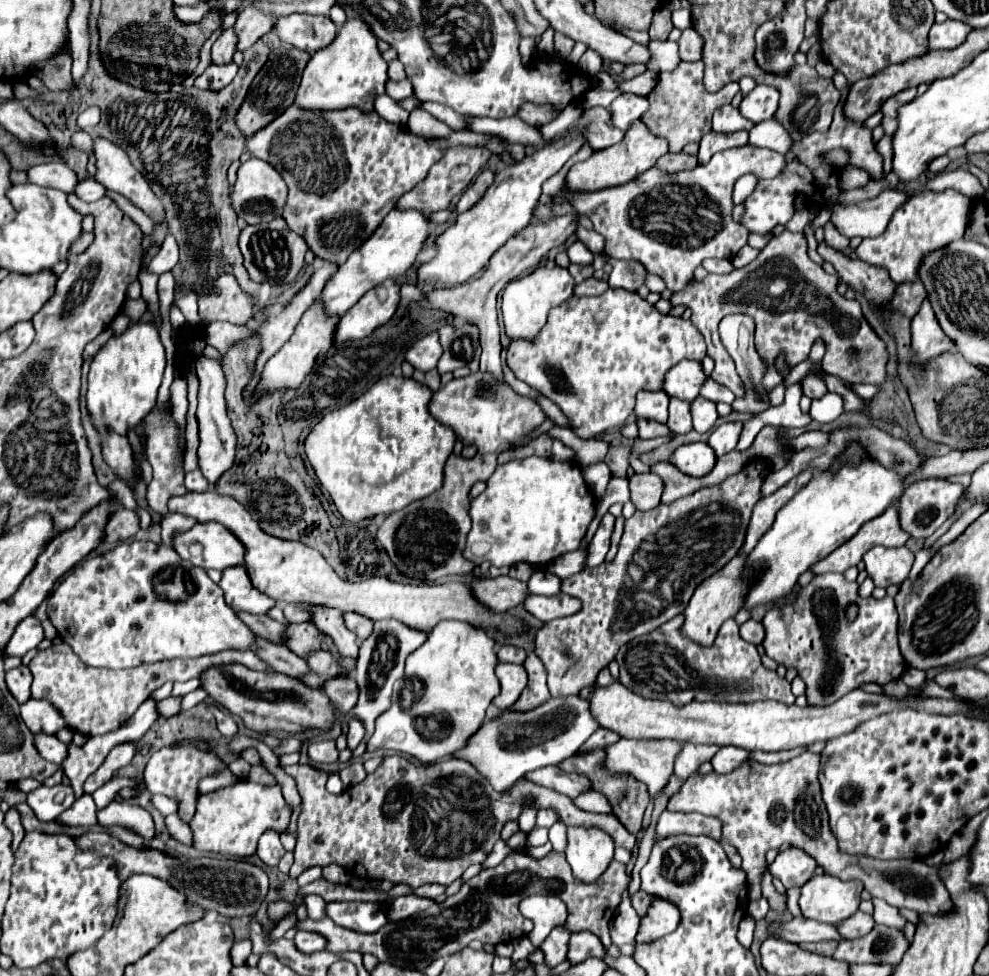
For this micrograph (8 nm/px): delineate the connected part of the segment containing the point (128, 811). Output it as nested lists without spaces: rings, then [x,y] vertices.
[[[112,801],[108,807],[98,811],[98,823],[102,827],[118,825],[130,829],[130,833],[138,833],[144,837],[144,841],[152,841],[154,833],[150,833],[150,815],[148,811],[142,811],[142,807],[132,807],[130,803],[118,803]]]

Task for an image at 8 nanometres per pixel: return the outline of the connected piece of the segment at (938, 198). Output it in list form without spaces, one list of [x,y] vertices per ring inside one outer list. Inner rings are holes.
[[[954,189],[922,191],[910,197],[910,201],[906,201],[896,209],[896,213],[890,219],[890,225],[880,237],[864,239],[858,245],[856,255],[870,265],[880,265],[888,269],[894,283],[916,281],[918,265],[926,253],[940,249],[954,239],[964,237],[966,221],[970,221],[970,205],[972,205],[972,199],[968,199],[966,195]]]

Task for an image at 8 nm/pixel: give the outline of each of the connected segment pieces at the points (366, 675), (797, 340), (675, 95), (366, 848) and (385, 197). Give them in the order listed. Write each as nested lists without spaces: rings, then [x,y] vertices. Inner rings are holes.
[[[376,621],[374,633],[366,641],[362,641],[358,665],[356,665],[356,671],[354,671],[354,679],[358,681],[358,687],[360,687],[360,697],[358,697],[356,707],[350,711],[350,715],[356,715],[356,717],[362,719],[364,729],[366,729],[366,739],[374,731],[374,719],[382,711],[386,711],[388,705],[390,705],[392,685],[404,673],[406,655],[412,653],[414,649],[418,649],[426,641],[426,637],[428,637],[428,633],[408,629],[398,621]]]
[[[784,231],[776,235],[752,263],[734,269],[730,275],[708,275],[704,281],[692,281],[684,291],[674,293],[672,297],[672,305],[686,305],[692,311],[690,319],[706,339],[708,355],[716,361],[710,377],[720,385],[726,385],[734,395],[742,395],[744,387],[738,377],[734,359],[722,347],[718,335],[718,323],[730,313],[744,313],[756,321],[756,347],[758,353],[770,363],[770,373],[764,379],[768,391],[782,381],[774,367],[778,353],[784,351],[788,365],[794,367],[808,359],[816,337],[822,337],[826,343],[822,365],[826,373],[842,377],[850,383],[882,385],[886,381],[886,343],[864,319],[860,303],[836,293],[838,277],[828,275],[808,257],[808,251],[804,249],[808,249],[804,233]],[[850,347],[858,347],[856,357],[848,353]]]
[[[682,61],[676,67],[676,71],[660,73],[656,87],[648,93],[650,107],[640,119],[654,135],[668,139],[670,153],[680,153],[686,143],[700,143],[700,139],[712,131],[712,125],[710,125],[712,113],[718,107],[730,103],[738,93],[738,83],[730,83],[722,87],[718,93],[708,93],[702,85],[702,71],[704,71],[702,61],[696,61],[696,63]]]
[[[392,755],[364,781],[350,785],[340,795],[326,791],[324,771],[312,765],[296,763],[282,769],[296,779],[302,797],[298,843],[290,869],[294,879],[312,865],[338,863],[358,877],[386,879],[396,885],[450,885],[472,863],[482,863],[490,855],[504,823],[518,819],[526,797],[534,797],[538,809],[554,809],[564,825],[602,827],[618,847],[632,851],[636,845],[636,837],[612,813],[586,813],[570,797],[526,779],[518,781],[510,793],[498,793],[478,769],[462,759],[422,765]]]
[[[296,105],[288,107],[280,117],[276,117],[268,127],[254,133],[246,143],[248,151],[254,157],[274,165],[288,183],[290,193],[284,209],[284,219],[290,225],[290,229],[300,237],[304,237],[304,241],[316,253],[318,259],[336,261],[338,265],[344,263],[348,255],[370,237],[370,233],[382,223],[386,213],[394,209],[396,201],[426,177],[428,169],[442,157],[442,151],[450,145],[485,147],[498,156],[508,152],[517,161],[526,156],[524,147],[510,144],[499,135],[456,131],[444,137],[442,141],[430,143],[424,137],[410,133],[404,125],[384,121],[378,113],[366,115],[360,113],[358,109],[324,113],[324,111],[304,111],[298,109]]]

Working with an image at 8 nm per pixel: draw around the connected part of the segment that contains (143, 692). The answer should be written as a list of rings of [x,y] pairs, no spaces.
[[[66,643],[52,645],[46,651],[40,651],[30,661],[30,671],[34,675],[32,683],[32,697],[50,701],[66,719],[68,727],[72,731],[78,731],[86,737],[104,735],[114,729],[120,729],[150,697],[150,693],[158,687],[162,687],[166,681],[184,681],[198,677],[200,671],[208,669],[210,665],[224,665],[224,663],[242,663],[255,671],[265,672],[267,664],[254,655],[252,651],[220,651],[214,655],[204,655],[196,659],[170,659],[170,661],[158,661],[154,665],[140,665],[134,669],[98,669],[88,667]]]

